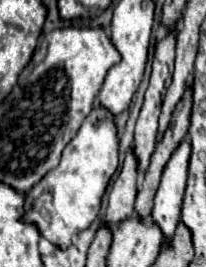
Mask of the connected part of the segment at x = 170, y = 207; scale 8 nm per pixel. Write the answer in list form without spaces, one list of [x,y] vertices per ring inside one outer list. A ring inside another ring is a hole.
[[[184,138],[178,148],[172,152],[156,192],[152,220],[162,228],[164,238],[170,238],[180,222],[180,208],[186,190],[188,178],[188,160],[190,160],[190,142]]]

